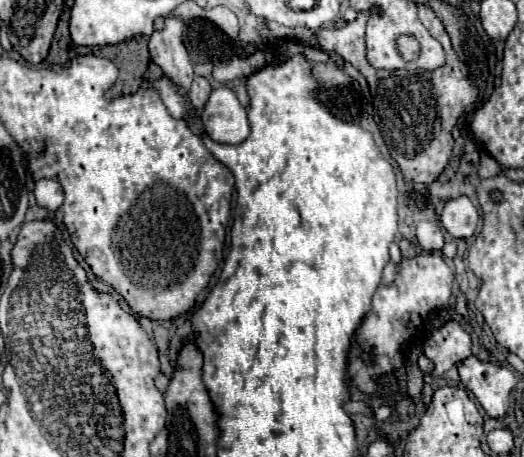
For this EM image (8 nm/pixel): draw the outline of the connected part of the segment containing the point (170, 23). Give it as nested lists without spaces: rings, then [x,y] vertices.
[[[166,16],[164,28],[154,30],[154,34],[150,36],[150,56],[152,62],[158,64],[172,82],[176,82],[184,92],[188,92],[194,80],[194,72],[182,36],[184,20],[180,16]]]

